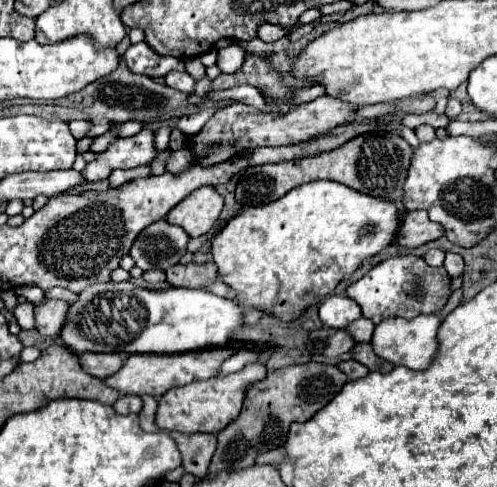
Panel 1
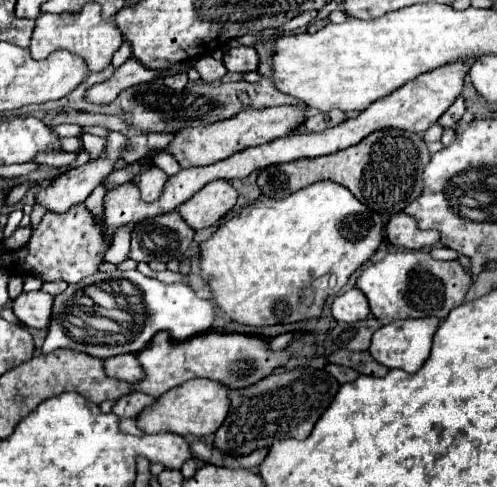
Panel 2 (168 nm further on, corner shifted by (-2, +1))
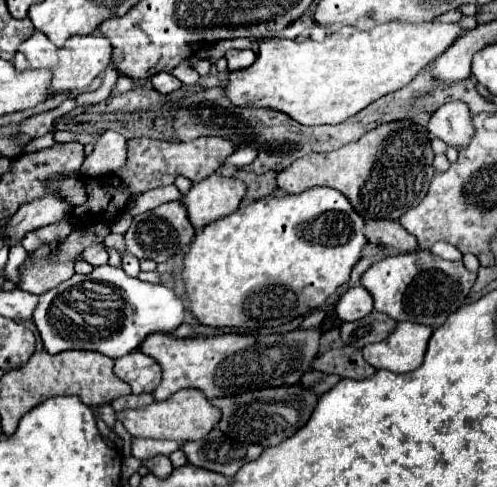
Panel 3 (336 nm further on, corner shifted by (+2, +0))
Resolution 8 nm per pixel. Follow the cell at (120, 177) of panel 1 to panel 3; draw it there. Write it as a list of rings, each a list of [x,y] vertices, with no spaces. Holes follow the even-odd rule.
[[[172,201],[172,203],[164,203],[160,207],[156,207],[154,211],[146,211],[138,217],[134,217],[132,227],[126,231],[126,249],[124,251],[116,251],[112,247],[106,247],[106,253],[110,255],[110,265],[120,265],[122,263],[122,255],[130,253],[138,259],[152,259],[156,263],[164,263],[168,261],[178,249],[186,249],[190,245],[190,241],[194,239],[194,227],[188,221],[186,215],[186,207],[180,201]]]

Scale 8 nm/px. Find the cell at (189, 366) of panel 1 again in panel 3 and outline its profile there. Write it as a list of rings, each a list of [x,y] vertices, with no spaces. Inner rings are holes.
[[[320,329],[290,331],[278,335],[214,335],[178,339],[170,333],[152,333],[140,345],[140,351],[162,367],[162,385],[154,389],[154,399],[162,401],[184,387],[206,393],[208,399],[240,395],[260,387],[280,387],[298,383],[318,353]]]

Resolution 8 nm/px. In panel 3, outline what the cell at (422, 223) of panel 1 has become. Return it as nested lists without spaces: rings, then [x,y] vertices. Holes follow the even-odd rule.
[[[380,219],[380,221],[366,221],[366,237],[374,245],[394,247],[400,253],[418,249],[416,237],[408,235],[404,227],[400,227],[394,219]]]

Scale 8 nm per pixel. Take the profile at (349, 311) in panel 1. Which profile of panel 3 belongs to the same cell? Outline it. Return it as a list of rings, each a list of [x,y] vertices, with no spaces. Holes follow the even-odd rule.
[[[356,285],[340,297],[340,301],[336,303],[336,315],[342,321],[356,321],[374,309],[372,303],[372,295],[362,285]]]

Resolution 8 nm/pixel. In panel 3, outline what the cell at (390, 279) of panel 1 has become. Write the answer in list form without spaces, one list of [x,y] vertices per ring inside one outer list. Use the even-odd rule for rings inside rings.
[[[424,249],[376,261],[360,277],[360,285],[374,297],[376,311],[396,321],[424,323],[434,329],[464,303],[474,281],[476,273],[466,271],[462,261],[444,261]]]

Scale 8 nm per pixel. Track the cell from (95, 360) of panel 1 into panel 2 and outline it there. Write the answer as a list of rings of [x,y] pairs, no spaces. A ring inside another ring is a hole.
[[[120,354],[104,360],[106,374],[118,380],[126,380],[130,384],[136,384],[144,378],[144,370],[140,370],[140,362],[136,354]]]

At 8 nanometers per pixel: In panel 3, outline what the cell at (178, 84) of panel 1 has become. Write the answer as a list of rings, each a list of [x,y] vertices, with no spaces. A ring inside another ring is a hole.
[[[156,73],[152,77],[152,85],[160,93],[172,93],[174,89],[180,89],[182,87],[180,79],[176,79],[172,73]]]

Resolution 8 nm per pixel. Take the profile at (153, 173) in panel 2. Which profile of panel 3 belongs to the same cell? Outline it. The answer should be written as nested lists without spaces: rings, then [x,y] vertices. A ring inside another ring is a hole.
[[[166,185],[166,187],[156,187],[156,189],[150,189],[150,191],[144,191],[140,195],[136,195],[128,205],[126,205],[126,211],[130,215],[140,215],[144,211],[150,211],[150,209],[156,209],[158,205],[166,203],[166,201],[180,201],[180,191],[174,187],[174,185]]]

